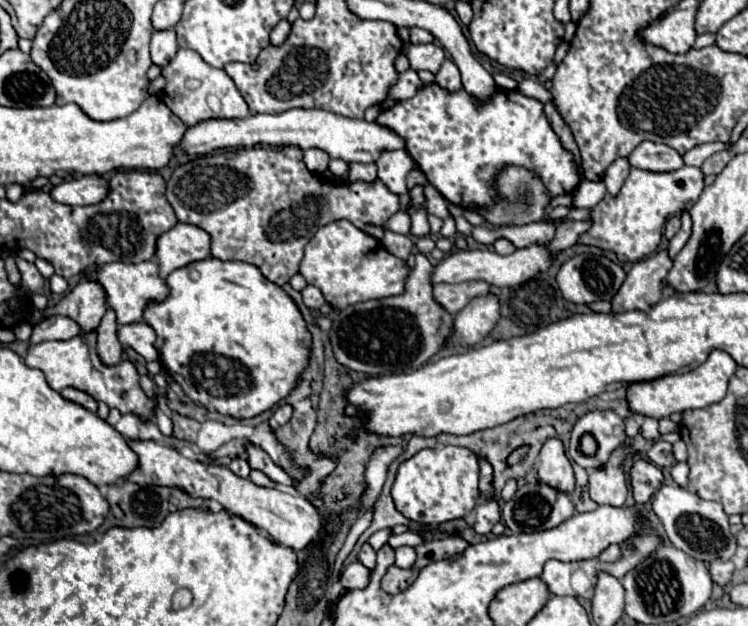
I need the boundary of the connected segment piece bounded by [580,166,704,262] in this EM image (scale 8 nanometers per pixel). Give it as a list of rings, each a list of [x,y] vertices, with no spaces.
[[[682,166],[680,170],[666,174],[632,168],[620,194],[616,198],[606,196],[592,208],[592,228],[580,236],[580,242],[612,250],[620,262],[638,262],[658,250],[666,220],[686,208],[692,208],[702,190],[704,172],[694,166]]]

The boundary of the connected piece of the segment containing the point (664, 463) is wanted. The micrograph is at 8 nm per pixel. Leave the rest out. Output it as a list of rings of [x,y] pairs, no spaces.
[[[656,440],[654,446],[648,450],[648,460],[658,464],[660,468],[668,468],[674,464],[674,454],[672,454],[672,444],[666,440]]]

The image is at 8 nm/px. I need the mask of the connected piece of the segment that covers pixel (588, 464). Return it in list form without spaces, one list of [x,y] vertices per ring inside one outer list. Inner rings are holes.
[[[596,410],[596,412],[588,412],[584,414],[576,426],[572,428],[572,438],[570,438],[570,458],[586,468],[586,470],[592,470],[592,468],[598,468],[602,466],[610,454],[626,440],[626,434],[624,434],[624,420],[614,414],[614,412],[602,412],[602,410]],[[582,434],[592,434],[598,442],[598,450],[594,456],[584,456],[580,450],[578,450],[578,444],[580,444],[580,438]]]

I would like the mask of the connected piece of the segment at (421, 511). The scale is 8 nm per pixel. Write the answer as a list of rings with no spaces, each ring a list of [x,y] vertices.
[[[460,446],[420,450],[416,456],[400,464],[396,482],[392,486],[396,508],[406,518],[422,524],[440,524],[450,518],[468,516],[474,510],[478,496],[478,460],[468,448]]]

